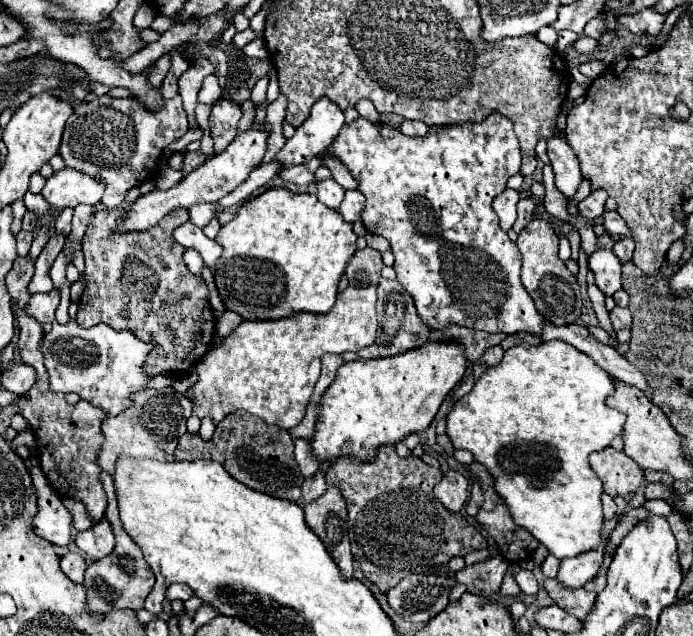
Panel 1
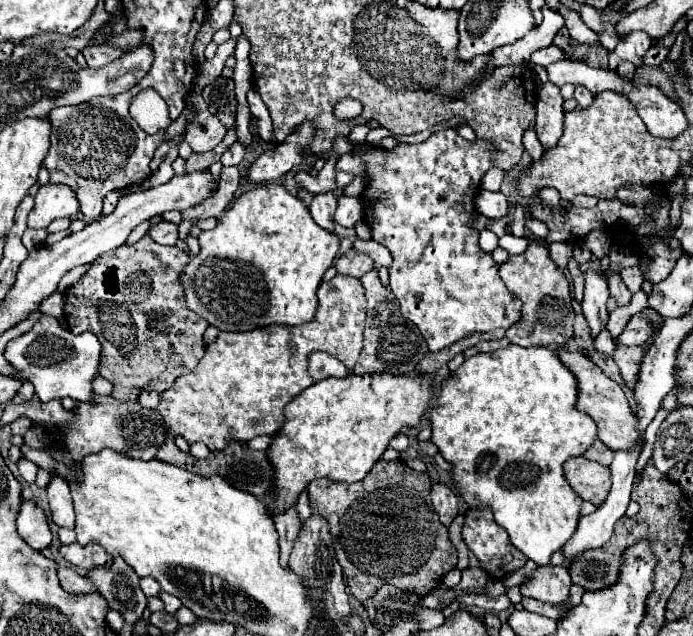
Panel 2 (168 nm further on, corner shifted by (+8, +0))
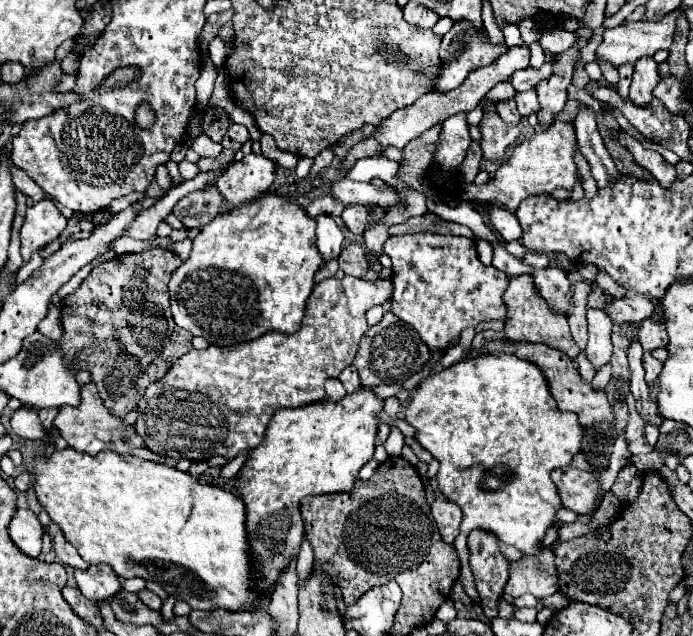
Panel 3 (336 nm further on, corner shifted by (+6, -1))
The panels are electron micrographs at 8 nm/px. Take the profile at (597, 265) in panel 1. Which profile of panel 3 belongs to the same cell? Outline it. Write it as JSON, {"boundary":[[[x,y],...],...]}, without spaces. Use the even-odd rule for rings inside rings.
{"boundary":[[[588,310],[588,346],[586,346],[586,358],[594,366],[594,370],[600,370],[610,362],[612,356],[612,320],[604,314],[604,310]]]}

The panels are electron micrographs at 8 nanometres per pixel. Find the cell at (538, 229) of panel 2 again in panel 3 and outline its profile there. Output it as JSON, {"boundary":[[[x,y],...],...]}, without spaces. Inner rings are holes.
{"boundary":[[[498,206],[490,208],[490,224],[504,242],[512,242],[522,236],[522,228],[520,228],[516,216],[512,212],[508,212],[506,208],[498,208]]]}

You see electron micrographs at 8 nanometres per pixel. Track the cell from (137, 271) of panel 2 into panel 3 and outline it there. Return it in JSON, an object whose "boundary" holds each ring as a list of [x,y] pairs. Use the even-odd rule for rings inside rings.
{"boundary":[[[166,248],[122,254],[96,266],[80,288],[62,300],[60,322],[64,334],[56,342],[56,348],[60,348],[66,360],[78,360],[78,370],[88,370],[92,374],[92,382],[96,384],[104,406],[118,418],[124,418],[130,410],[134,410],[146,386],[160,380],[180,356],[192,350],[192,334],[178,328],[170,314],[168,280],[178,264],[182,264],[182,260]]]}

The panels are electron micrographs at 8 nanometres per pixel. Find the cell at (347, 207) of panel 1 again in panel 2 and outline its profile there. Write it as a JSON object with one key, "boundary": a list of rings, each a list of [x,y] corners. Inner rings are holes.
{"boundary":[[[342,195],[338,199],[336,223],[340,223],[342,227],[354,227],[358,221],[362,221],[362,199]]]}

